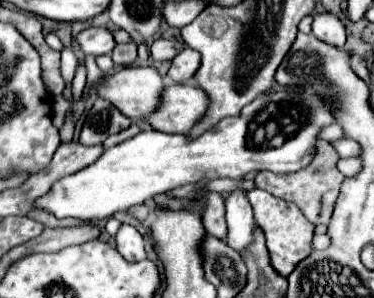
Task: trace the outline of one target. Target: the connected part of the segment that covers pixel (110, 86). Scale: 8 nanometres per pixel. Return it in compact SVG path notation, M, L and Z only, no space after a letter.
M127 66L115 74L107 74L99 86L97 86L97 96L111 102L121 114L125 114L131 120L143 120L149 112L157 108L159 94L163 90L163 78L153 66Z

